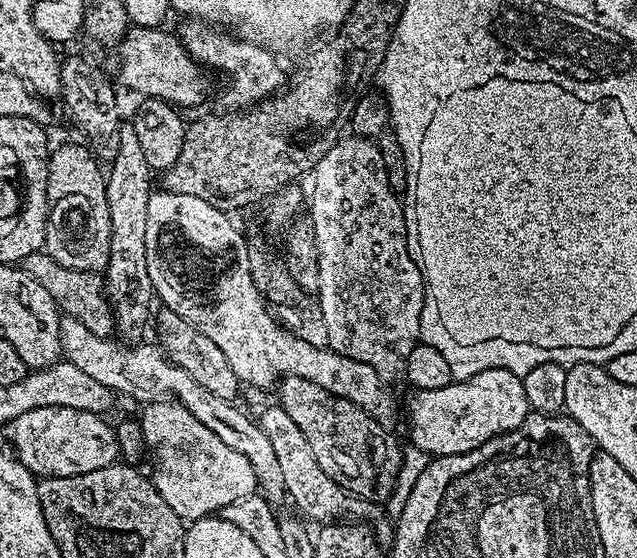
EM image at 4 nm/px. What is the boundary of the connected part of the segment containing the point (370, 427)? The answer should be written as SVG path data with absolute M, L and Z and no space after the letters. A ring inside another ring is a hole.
M299 376L282 377L276 391L277 403L292 417L292 422L296 422L312 449L312 458L320 462L320 470L324 470L332 482L362 500L385 502L390 499L398 481L403 449L391 429L380 426L380 422L360 410L360 406L333 396Z

